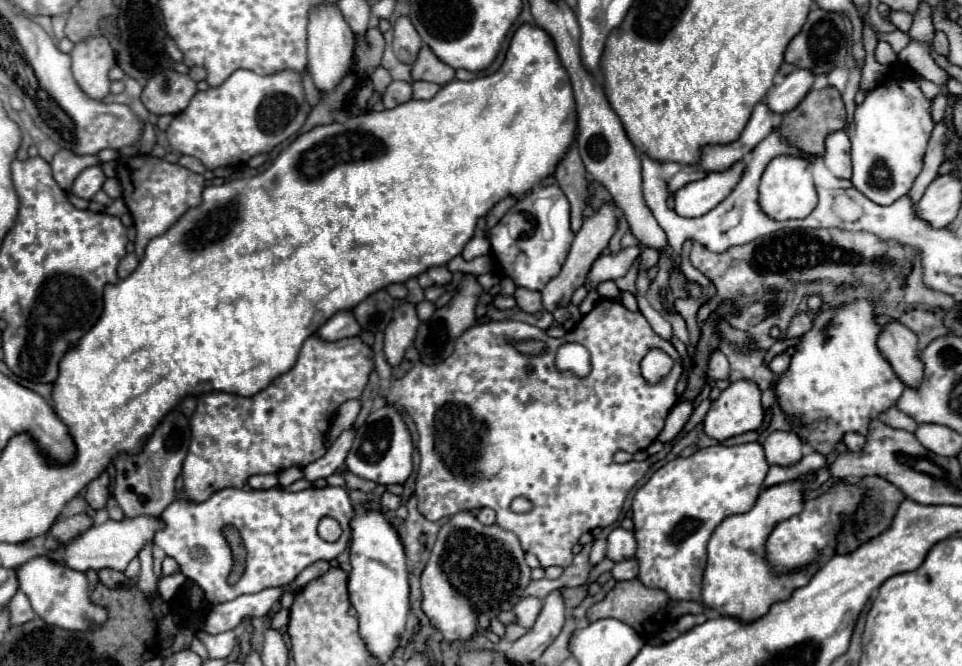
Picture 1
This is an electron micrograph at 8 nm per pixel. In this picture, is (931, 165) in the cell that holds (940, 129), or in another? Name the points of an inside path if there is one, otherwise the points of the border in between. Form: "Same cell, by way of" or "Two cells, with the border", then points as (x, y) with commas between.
Same cell, by way of (936, 147)

